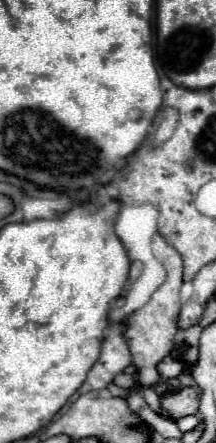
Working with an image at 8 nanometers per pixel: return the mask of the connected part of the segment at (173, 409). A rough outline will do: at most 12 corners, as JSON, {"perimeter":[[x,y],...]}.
{"perimeter":[[181,388],[161,396],[161,410],[177,420],[199,410],[199,392]]}

